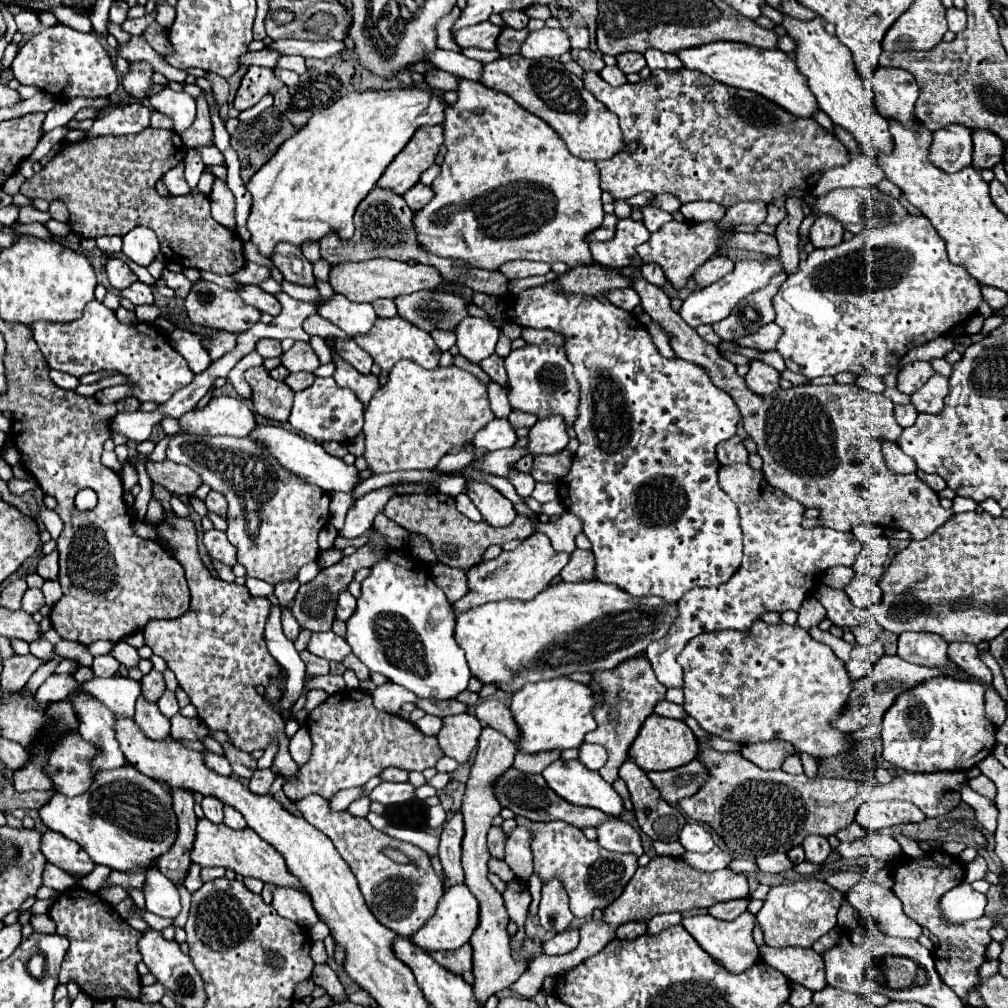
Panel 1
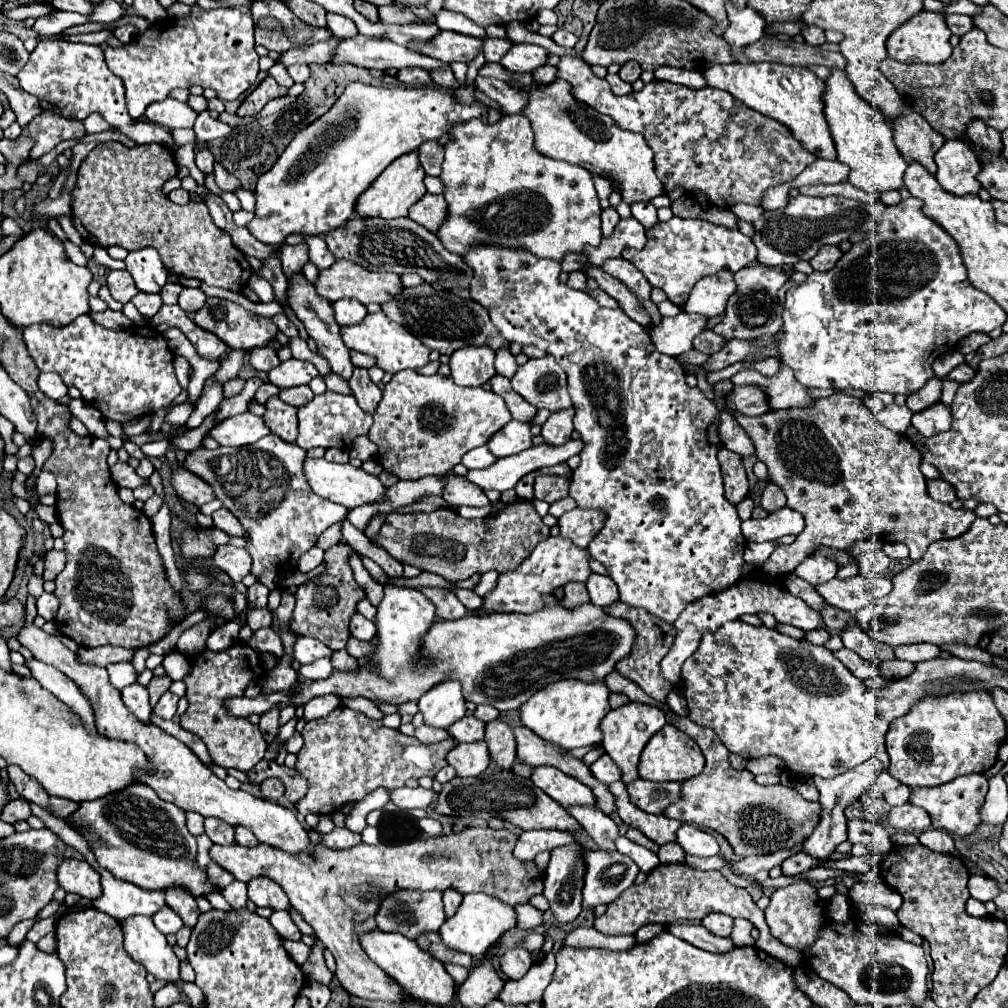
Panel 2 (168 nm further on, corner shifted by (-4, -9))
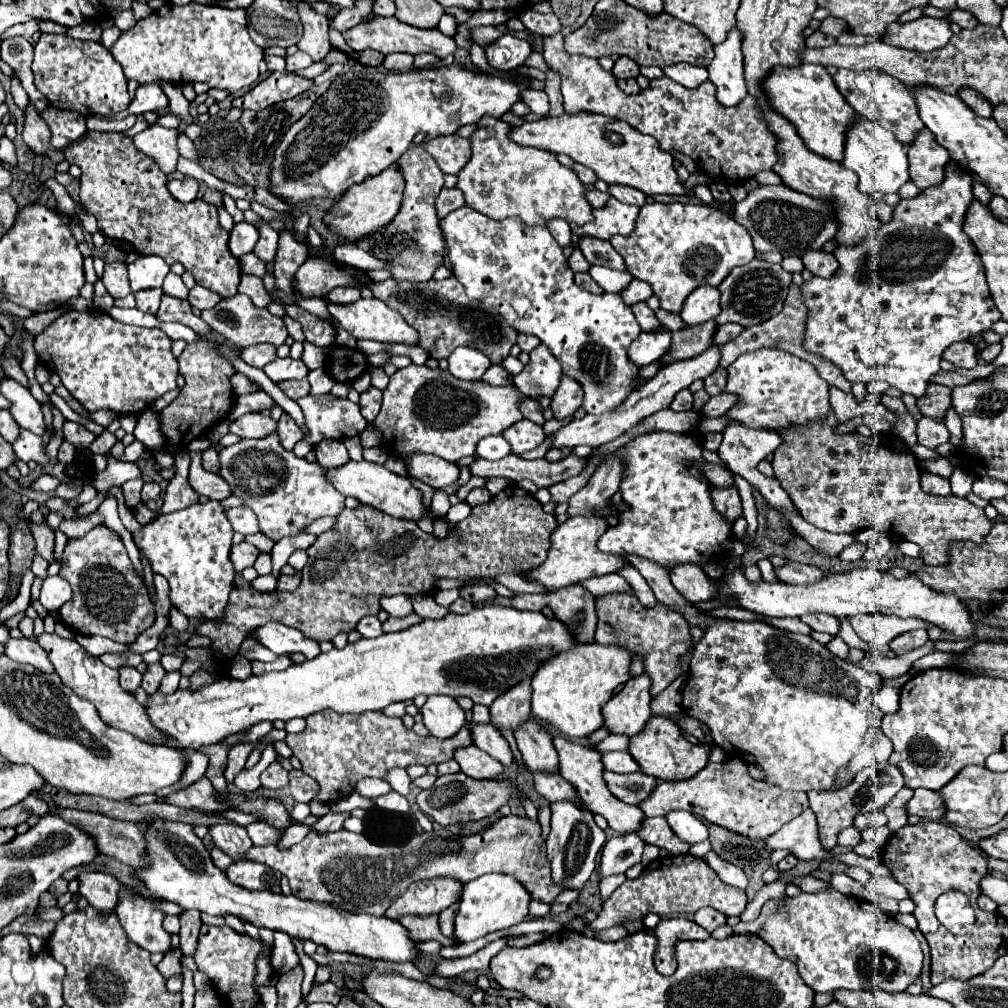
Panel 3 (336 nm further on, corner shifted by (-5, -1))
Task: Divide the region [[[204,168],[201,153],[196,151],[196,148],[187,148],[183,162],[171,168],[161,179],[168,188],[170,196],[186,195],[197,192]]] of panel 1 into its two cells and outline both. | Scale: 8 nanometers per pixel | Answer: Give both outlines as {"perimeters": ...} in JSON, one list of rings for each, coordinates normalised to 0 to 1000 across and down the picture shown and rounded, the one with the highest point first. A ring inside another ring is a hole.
{"perimeters":[[[[186,147],[182,162],[184,162],[183,173],[185,181],[187,181],[189,190],[195,190],[198,175],[203,167],[199,152],[194,150],[194,147]]],[[[180,161],[160,176],[164,186],[169,190],[169,194],[185,193],[189,190],[187,181],[185,181],[183,168],[184,162]]]]}

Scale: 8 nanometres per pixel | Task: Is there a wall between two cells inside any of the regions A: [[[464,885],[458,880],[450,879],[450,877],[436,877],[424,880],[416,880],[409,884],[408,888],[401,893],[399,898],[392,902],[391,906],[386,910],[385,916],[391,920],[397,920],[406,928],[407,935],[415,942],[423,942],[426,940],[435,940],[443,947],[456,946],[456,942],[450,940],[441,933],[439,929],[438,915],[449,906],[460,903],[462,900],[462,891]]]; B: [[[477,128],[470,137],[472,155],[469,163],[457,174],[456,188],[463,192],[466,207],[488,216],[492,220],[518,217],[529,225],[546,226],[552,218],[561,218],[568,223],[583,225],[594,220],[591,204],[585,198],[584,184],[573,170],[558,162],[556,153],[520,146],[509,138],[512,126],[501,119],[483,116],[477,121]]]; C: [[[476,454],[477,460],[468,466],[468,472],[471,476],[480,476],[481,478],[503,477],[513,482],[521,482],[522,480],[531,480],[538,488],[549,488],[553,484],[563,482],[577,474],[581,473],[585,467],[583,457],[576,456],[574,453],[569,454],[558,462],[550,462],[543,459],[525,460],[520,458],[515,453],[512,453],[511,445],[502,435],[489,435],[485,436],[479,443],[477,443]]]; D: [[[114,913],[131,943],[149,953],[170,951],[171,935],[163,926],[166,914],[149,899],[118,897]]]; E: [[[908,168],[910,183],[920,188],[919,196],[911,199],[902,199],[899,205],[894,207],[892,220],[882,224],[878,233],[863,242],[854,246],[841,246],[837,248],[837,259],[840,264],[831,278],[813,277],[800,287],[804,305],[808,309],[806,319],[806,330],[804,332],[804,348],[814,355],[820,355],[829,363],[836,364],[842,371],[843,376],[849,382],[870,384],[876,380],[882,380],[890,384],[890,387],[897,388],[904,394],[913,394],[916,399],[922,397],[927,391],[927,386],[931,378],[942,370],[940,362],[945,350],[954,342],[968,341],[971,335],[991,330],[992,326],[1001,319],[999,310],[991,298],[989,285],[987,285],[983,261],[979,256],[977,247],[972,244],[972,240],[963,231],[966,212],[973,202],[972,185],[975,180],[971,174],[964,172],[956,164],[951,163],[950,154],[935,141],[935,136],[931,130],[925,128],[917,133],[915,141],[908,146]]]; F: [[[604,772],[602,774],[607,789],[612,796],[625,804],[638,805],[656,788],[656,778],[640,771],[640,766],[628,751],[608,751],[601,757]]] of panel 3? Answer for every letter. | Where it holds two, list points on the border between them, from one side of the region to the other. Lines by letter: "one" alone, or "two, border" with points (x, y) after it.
A: two, border (437, 915), (403, 914), (396, 919)
B: one
C: two, border (511, 453), (493, 460), (478, 457)
D: one
E: two, border (951, 163), (943, 169), (944, 176), (937, 184), (920, 191)
F: two, border (604, 770), (620, 773), (639, 771)

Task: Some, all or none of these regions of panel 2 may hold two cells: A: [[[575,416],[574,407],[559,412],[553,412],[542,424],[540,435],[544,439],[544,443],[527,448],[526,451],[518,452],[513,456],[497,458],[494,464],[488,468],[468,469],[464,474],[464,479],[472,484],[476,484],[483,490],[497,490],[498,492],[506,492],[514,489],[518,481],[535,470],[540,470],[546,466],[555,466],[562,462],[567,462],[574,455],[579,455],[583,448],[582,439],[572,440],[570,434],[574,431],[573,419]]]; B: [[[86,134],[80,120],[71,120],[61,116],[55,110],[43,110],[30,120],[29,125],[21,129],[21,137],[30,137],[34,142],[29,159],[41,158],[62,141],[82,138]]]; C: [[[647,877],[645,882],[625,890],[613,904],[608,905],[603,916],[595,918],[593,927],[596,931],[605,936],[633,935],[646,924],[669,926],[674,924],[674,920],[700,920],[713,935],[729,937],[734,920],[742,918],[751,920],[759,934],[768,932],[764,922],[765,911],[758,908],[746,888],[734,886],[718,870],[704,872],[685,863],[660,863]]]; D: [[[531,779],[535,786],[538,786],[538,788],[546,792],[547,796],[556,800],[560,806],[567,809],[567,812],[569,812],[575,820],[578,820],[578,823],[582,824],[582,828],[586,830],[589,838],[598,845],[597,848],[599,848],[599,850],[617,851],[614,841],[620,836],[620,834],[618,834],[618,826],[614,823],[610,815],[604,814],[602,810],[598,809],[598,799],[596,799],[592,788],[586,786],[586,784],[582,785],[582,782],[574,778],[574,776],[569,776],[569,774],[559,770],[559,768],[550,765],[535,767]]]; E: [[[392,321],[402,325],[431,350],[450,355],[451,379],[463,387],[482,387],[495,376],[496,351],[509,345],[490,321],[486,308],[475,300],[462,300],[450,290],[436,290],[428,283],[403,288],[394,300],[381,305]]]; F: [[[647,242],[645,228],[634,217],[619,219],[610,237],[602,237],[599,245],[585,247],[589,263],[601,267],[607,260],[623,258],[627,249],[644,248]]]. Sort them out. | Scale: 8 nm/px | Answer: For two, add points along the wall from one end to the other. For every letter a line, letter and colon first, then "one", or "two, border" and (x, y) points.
A: two, border (571, 439), (559, 445), (544, 443)
B: one
C: two, border (734, 919), (725, 913), (710, 912), (700, 920)
D: two, border (566, 808), (573, 805), (590, 805), (597, 808)
E: two, border (495, 351), (489, 345), (474, 344), (472, 346), (459, 347), (450, 355)
F: one

